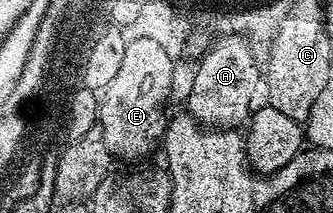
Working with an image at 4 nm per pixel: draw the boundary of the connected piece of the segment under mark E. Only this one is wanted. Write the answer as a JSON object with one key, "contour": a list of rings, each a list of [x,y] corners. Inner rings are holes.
{"contour":[[[132,37],[126,43],[122,65],[98,101],[102,142],[112,157],[137,160],[164,139],[168,117],[163,112],[167,88],[173,84],[173,61],[166,48],[151,38]]]}

